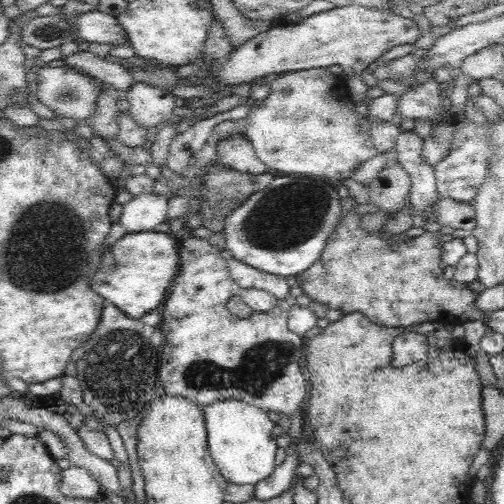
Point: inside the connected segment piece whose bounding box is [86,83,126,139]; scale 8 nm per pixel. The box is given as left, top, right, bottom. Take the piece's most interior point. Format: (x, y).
(103, 122)

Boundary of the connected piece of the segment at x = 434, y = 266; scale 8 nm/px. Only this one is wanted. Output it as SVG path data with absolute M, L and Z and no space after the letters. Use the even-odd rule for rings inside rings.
M350 196L341 199L340 224L328 238L320 258L296 276L296 284L311 302L320 302L344 314L358 311L385 327L410 327L436 321L456 325L464 321L488 320L489 314L478 310L476 298L479 294L476 291L444 278L442 255L445 243L438 233L426 232L393 246L390 238L394 236L384 237L378 231L361 229L354 203ZM344 212L352 212L354 218L346 222Z

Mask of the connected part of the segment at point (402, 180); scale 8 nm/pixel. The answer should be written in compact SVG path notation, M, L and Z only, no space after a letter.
M399 161L383 168L374 184L370 186L370 202L378 204L388 214L398 214L398 210L404 206L404 200L409 198L411 191L411 178L408 171L402 167Z

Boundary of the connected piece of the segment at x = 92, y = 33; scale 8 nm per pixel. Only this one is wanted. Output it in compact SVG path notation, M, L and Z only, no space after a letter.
M94 10L72 17L71 20L76 22L77 33L80 37L90 43L97 42L100 44L102 42L102 44L115 45L127 39L127 34L119 25L118 19L110 14Z

